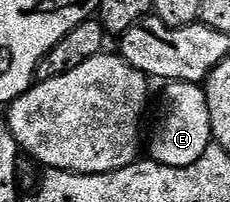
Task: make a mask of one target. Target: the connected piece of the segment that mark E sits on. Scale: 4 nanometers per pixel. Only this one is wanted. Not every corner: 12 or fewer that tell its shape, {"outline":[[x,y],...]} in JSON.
{"outline":[[170,82],[148,154],[195,165],[213,143],[199,83]]}

